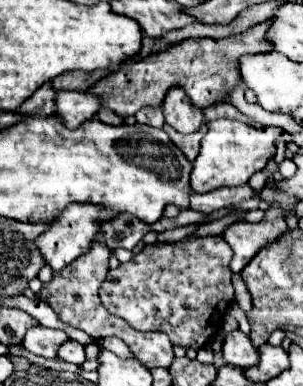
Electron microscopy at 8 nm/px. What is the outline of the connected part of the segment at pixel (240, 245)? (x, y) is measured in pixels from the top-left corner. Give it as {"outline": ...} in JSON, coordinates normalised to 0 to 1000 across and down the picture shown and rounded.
{"outline":[[[888,539],[881,560],[855,580],[815,580],[815,575],[762,580],[736,601],[736,617],[776,653],[762,674],[762,699],[789,710],[809,694],[809,684],[868,637],[908,627],[941,596],[947,596],[947,580],[941,580],[941,565],[921,560],[921,539]]]}

